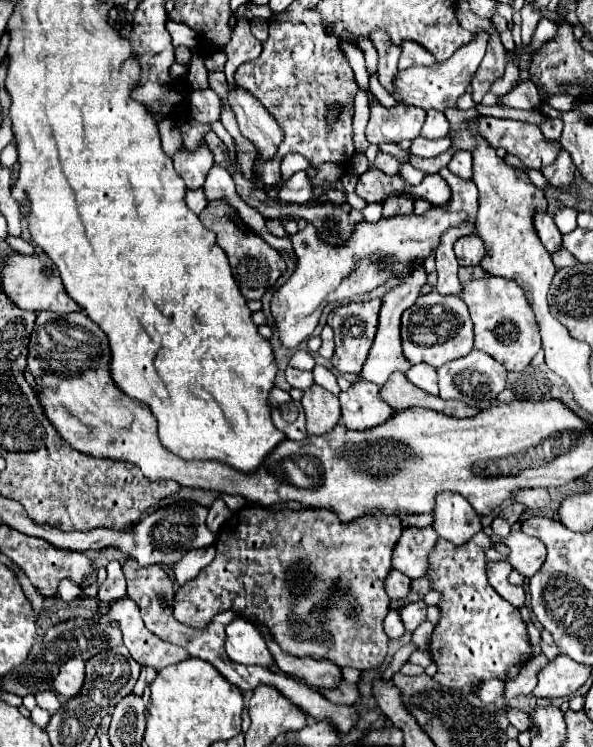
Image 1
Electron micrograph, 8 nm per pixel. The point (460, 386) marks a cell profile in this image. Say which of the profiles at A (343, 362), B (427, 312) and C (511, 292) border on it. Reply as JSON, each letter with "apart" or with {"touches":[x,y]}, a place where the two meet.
{"A":"apart","B":{"touches":[454,359]},"C":{"touches":[492,358]}}

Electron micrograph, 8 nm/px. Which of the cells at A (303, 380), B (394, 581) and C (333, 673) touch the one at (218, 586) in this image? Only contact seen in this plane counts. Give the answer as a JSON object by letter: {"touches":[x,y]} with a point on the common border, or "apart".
{"A":"apart","B":{"touches":[384,585]},"C":{"touches":[289,652]}}

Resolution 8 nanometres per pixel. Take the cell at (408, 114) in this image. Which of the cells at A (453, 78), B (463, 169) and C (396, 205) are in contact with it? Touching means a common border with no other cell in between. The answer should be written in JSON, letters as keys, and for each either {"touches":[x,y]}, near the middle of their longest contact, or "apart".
{"A":{"touches":[413,105]},"B":"apart","C":"apart"}

